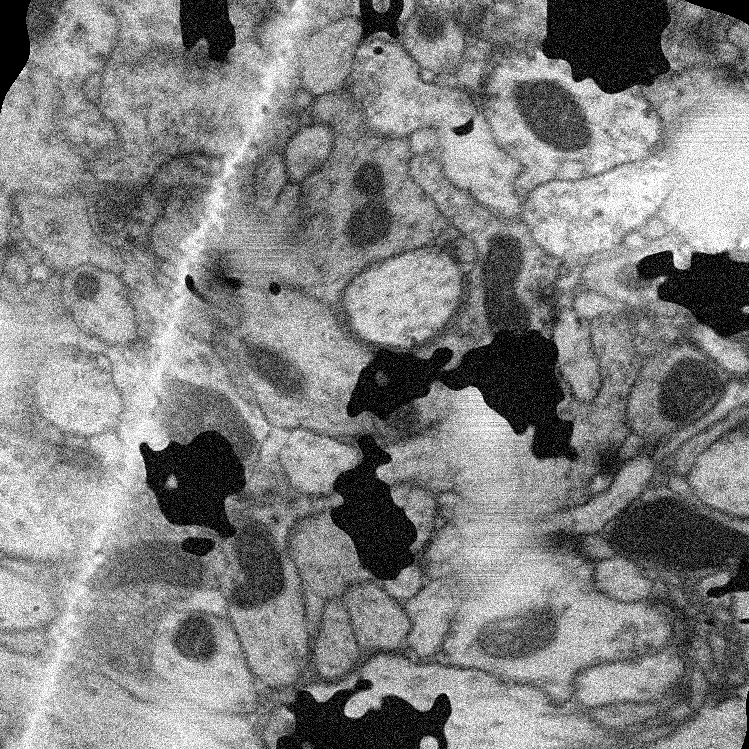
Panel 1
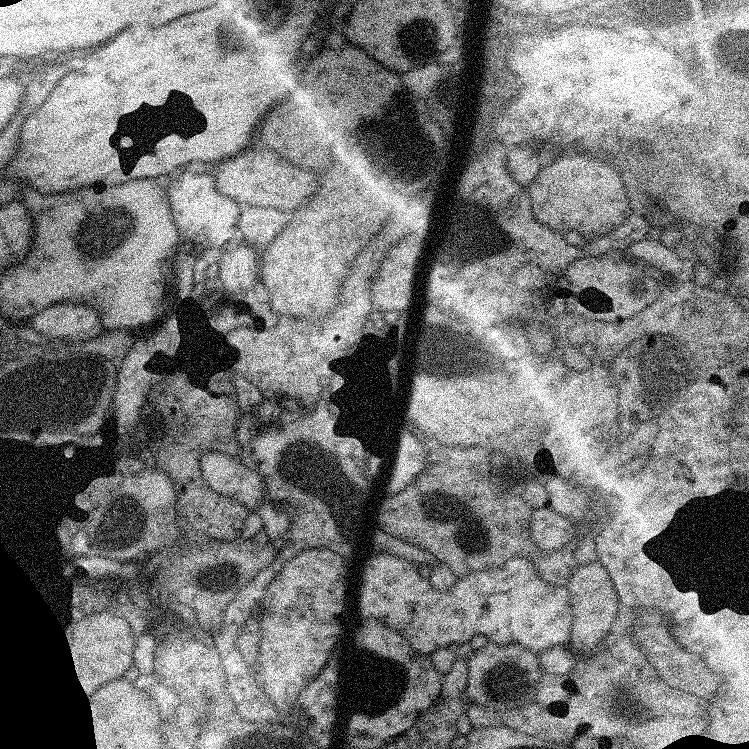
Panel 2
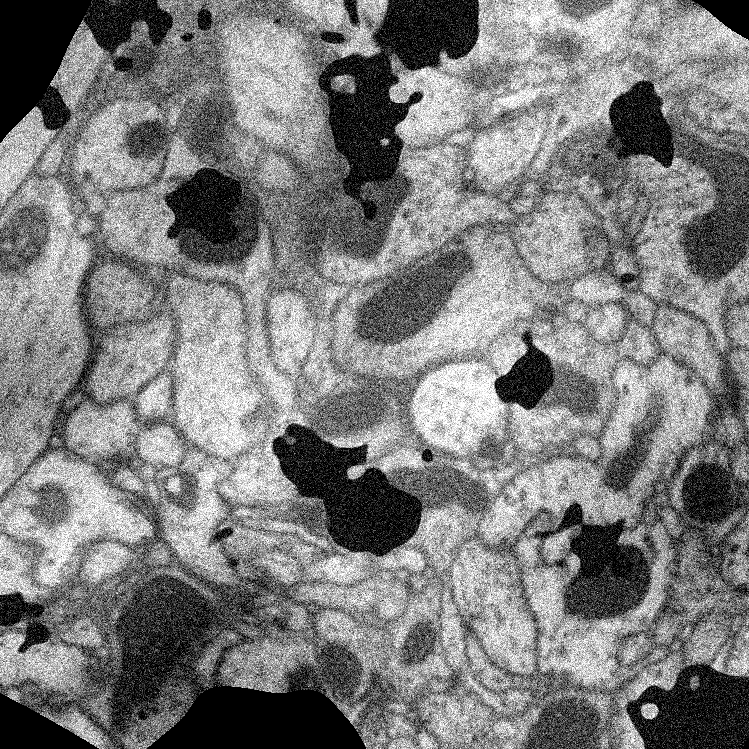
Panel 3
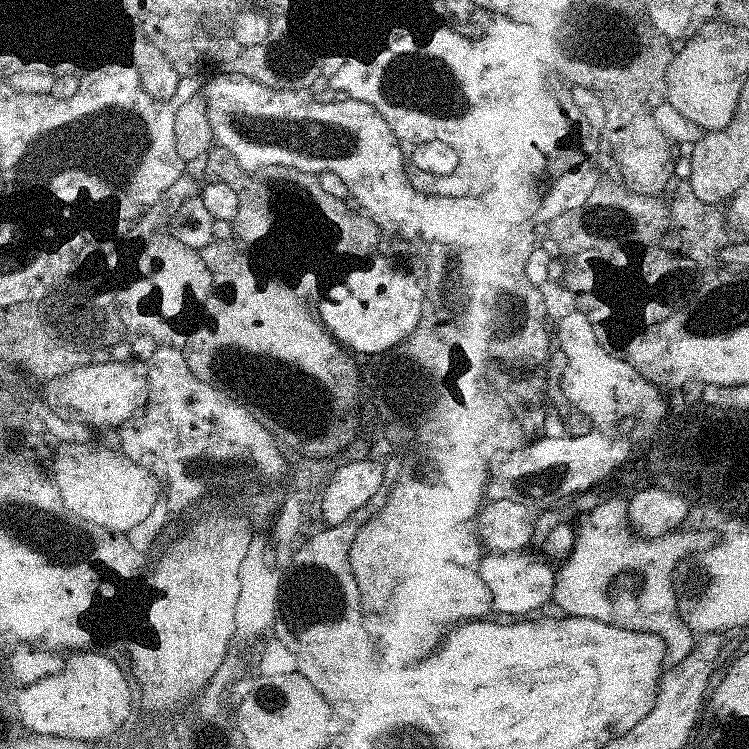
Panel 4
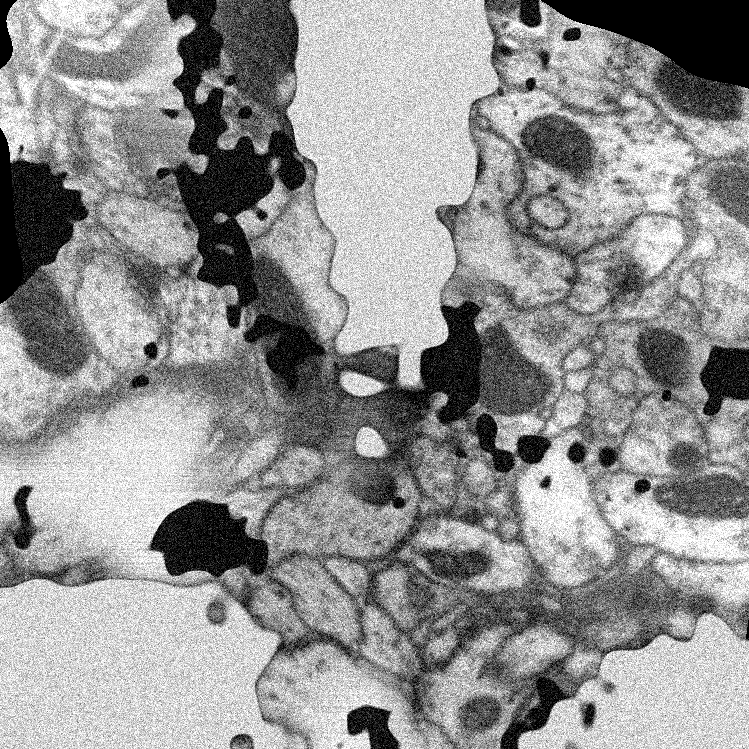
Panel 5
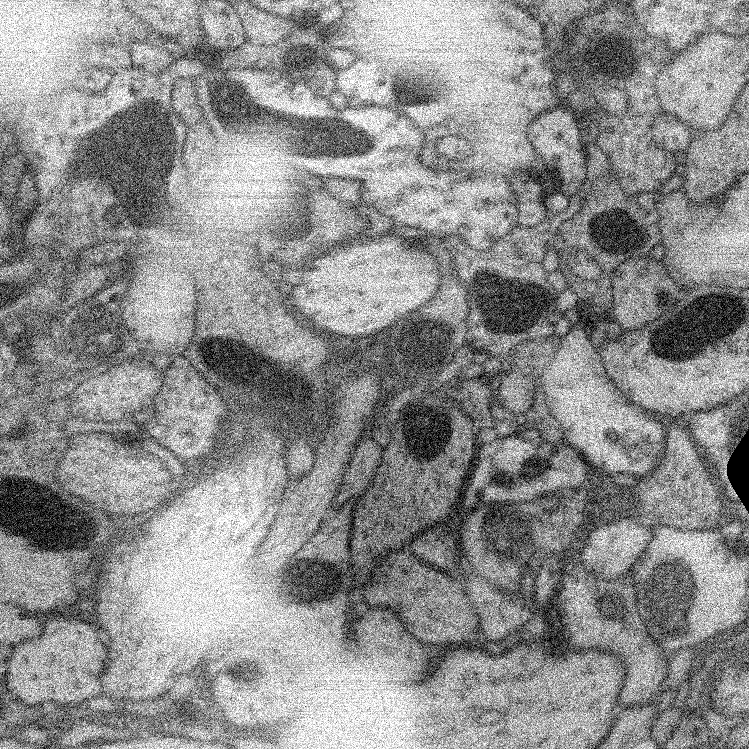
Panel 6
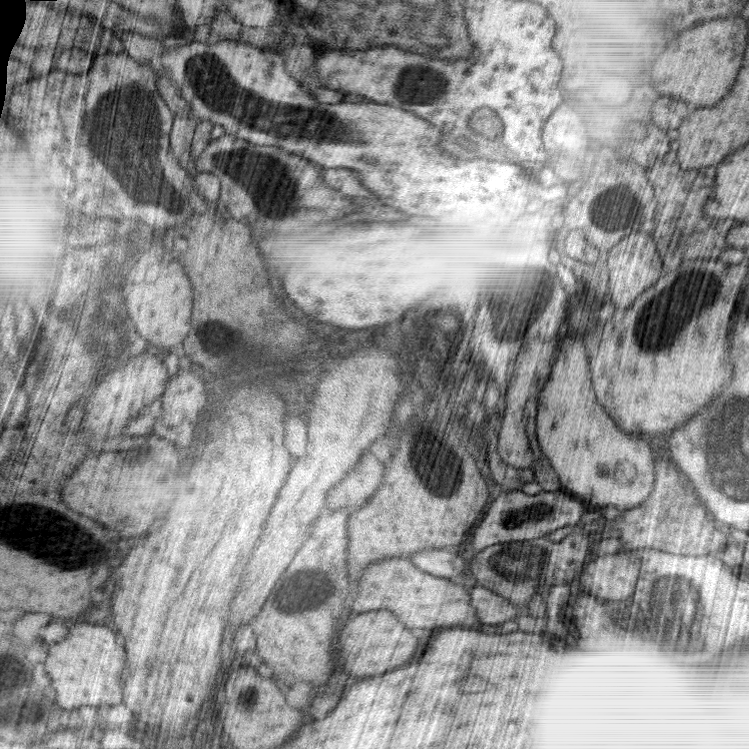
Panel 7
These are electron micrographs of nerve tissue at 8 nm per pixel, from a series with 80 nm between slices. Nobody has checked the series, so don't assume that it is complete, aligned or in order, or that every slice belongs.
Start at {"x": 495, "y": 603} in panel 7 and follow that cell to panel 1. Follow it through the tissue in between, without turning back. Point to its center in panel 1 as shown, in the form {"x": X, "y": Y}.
{"x": 435, "y": 608}

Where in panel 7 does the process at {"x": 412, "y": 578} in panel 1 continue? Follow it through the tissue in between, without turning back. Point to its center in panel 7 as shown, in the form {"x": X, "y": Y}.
{"x": 440, "y": 563}

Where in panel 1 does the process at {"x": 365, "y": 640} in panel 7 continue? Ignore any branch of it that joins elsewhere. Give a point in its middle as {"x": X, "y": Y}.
{"x": 337, "y": 650}

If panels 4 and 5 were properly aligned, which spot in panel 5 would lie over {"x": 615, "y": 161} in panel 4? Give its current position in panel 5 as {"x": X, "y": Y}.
{"x": 702, "y": 296}

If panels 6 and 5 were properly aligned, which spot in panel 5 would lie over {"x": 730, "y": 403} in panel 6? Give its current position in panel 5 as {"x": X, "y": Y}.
{"x": 700, "y": 561}

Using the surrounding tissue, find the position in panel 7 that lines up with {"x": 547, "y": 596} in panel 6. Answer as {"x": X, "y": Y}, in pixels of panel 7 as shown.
{"x": 554, "y": 601}

